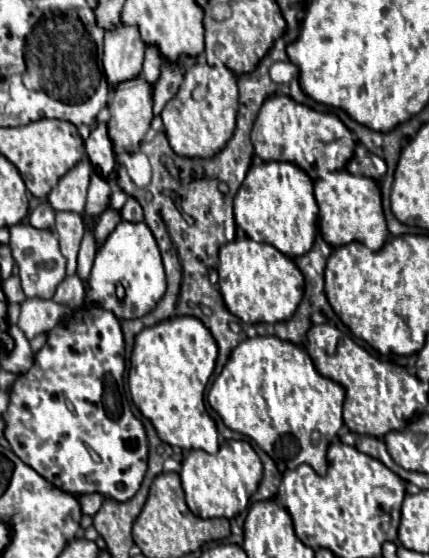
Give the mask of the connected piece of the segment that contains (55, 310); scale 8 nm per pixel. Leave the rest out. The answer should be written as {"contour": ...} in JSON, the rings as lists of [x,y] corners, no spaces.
{"contour":[[[38,297],[26,299],[20,309],[18,327],[26,333],[28,339],[32,339],[56,327],[68,315],[68,311],[70,311],[68,305],[60,305],[52,299],[38,299]]]}

